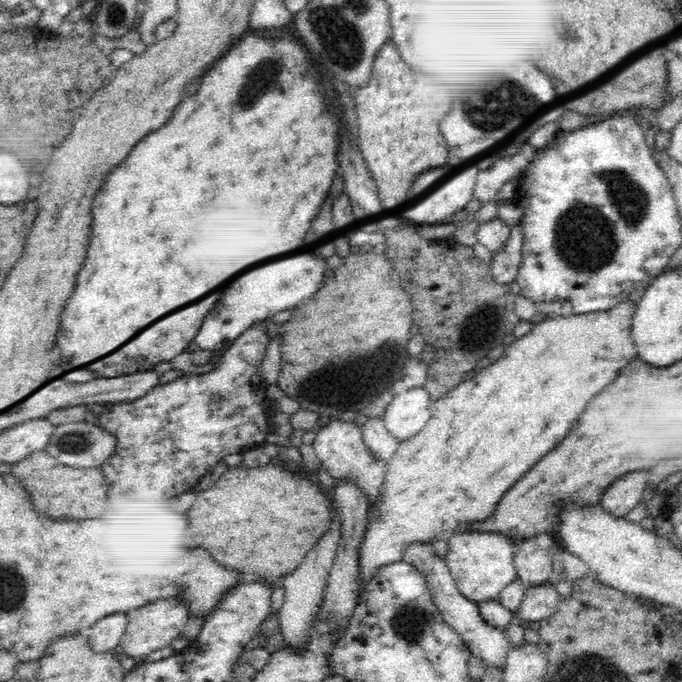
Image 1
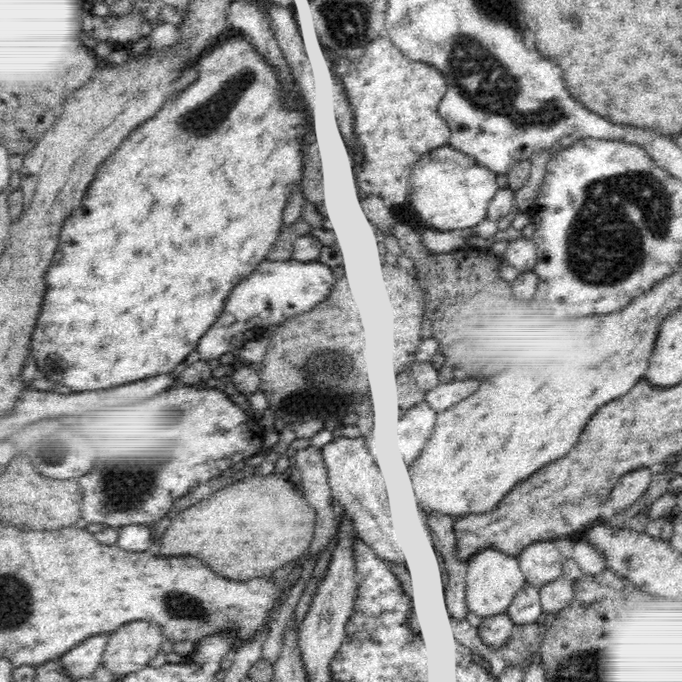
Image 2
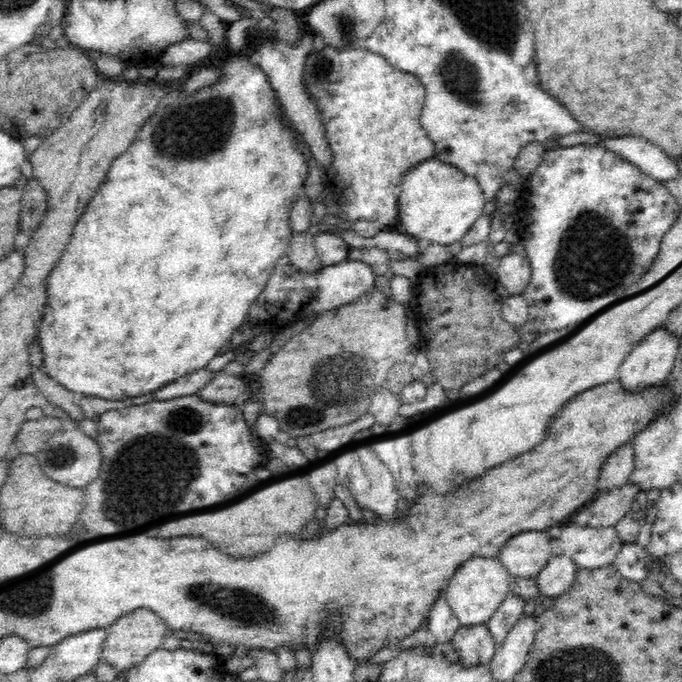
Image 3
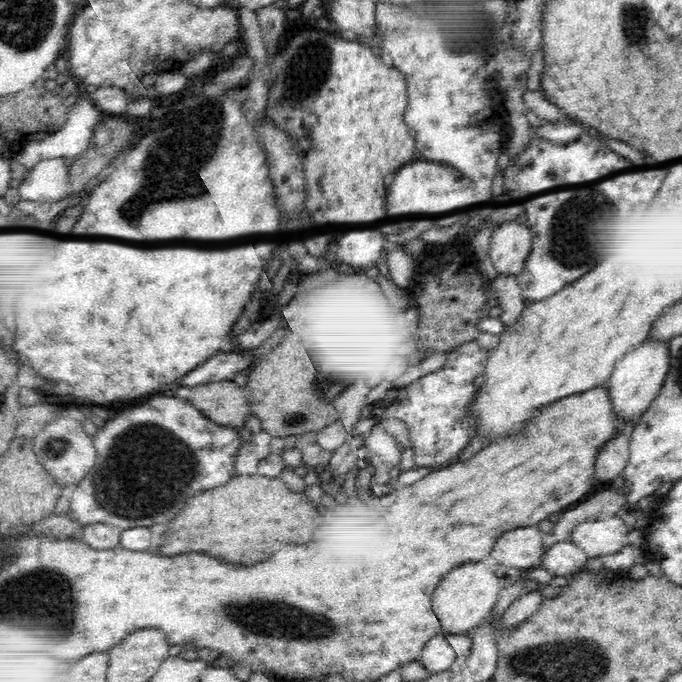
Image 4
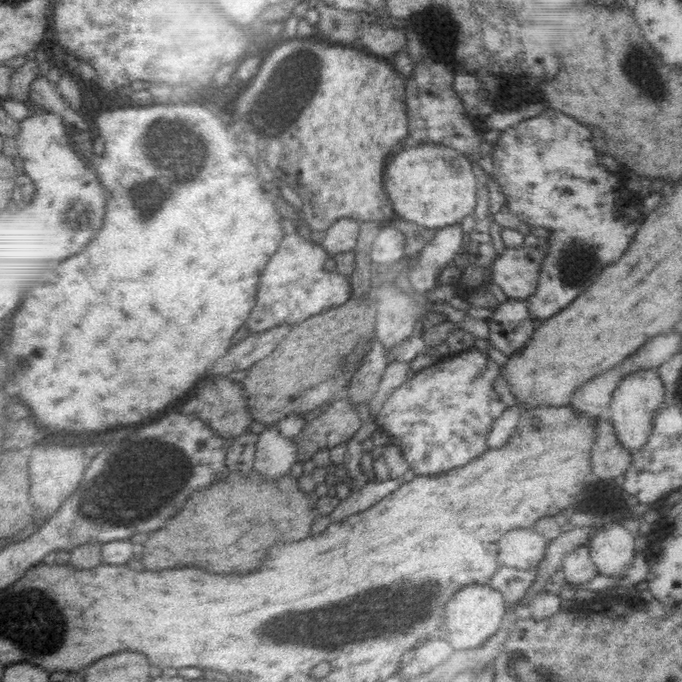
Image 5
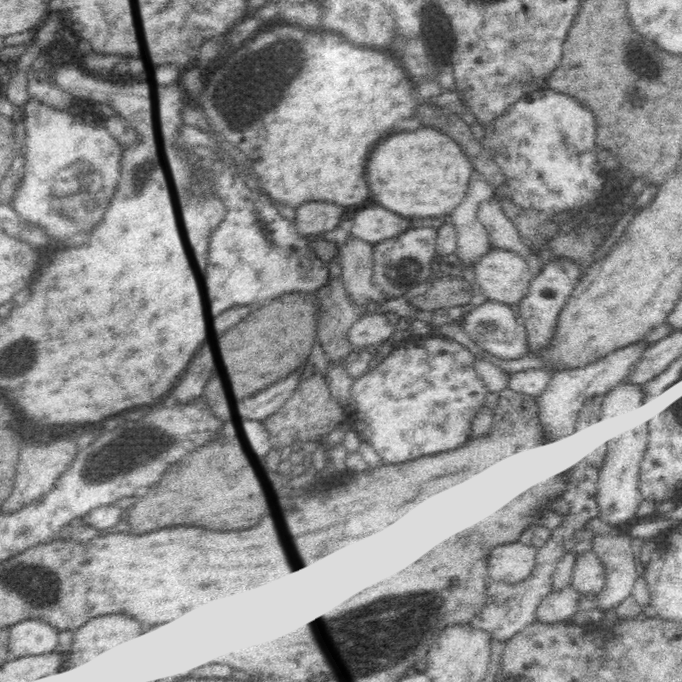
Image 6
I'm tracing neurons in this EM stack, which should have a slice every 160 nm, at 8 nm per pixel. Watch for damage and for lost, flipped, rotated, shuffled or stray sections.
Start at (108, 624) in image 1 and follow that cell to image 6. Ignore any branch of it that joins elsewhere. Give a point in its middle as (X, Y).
(13, 679)

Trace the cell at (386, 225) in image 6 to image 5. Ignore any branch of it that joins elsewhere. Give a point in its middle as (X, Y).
(388, 247)

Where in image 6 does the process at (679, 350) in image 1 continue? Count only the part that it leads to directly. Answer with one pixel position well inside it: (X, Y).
(618, 492)

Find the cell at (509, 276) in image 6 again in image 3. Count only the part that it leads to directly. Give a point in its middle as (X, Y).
(515, 274)

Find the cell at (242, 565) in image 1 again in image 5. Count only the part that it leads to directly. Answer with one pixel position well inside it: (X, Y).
(231, 527)

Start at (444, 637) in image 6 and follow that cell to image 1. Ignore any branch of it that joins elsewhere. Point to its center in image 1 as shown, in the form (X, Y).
(481, 564)

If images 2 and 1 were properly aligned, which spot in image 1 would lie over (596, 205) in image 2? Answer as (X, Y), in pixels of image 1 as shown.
(576, 197)

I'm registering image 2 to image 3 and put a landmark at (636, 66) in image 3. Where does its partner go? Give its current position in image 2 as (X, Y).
(641, 56)

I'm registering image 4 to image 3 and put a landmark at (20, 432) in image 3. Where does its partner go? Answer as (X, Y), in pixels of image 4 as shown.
(21, 419)

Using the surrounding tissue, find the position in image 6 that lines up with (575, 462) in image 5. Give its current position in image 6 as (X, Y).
(575, 475)

